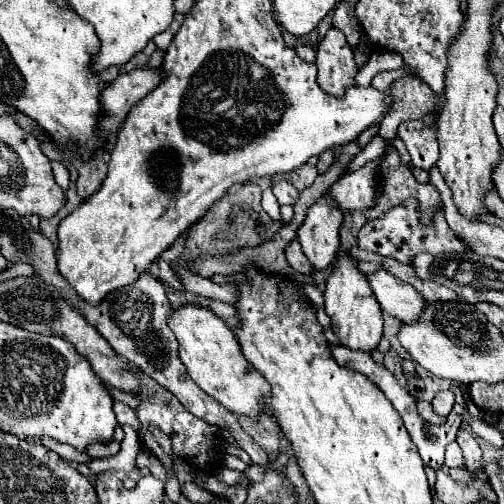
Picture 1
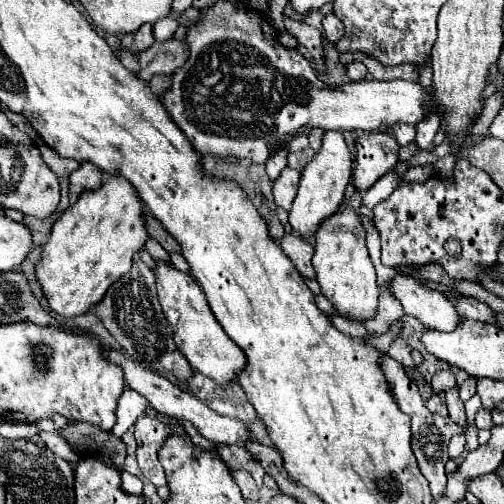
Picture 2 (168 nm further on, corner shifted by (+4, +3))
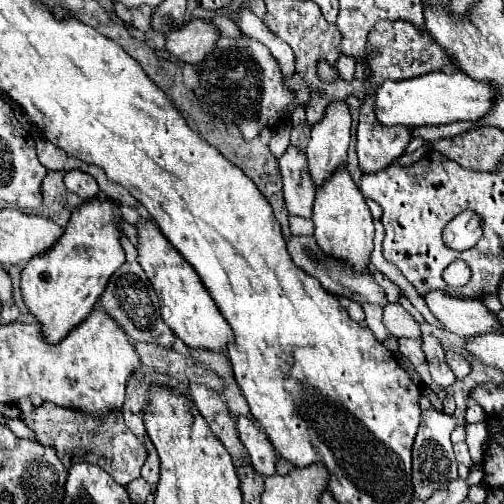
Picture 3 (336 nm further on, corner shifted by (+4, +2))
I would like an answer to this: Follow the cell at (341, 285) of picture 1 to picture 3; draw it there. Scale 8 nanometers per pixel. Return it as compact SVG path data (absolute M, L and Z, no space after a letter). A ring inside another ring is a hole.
M342 166L338 168L318 190L314 200L314 214L312 222L316 226L314 238L322 252L342 258L354 266L354 270L368 270L368 260L372 252L372 236L374 224L372 214L368 210L366 198L362 196L360 188L350 178L350 172Z

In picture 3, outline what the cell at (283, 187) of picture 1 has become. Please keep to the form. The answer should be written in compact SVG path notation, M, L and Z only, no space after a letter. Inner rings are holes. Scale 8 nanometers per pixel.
M288 146L288 150L280 156L280 172L284 178L284 200L286 208L292 216L310 218L312 216L312 196L316 192L316 184L308 174L308 158L296 146Z

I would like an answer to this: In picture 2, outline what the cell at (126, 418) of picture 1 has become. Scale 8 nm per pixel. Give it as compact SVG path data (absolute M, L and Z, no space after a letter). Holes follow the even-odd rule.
M140 417L134 423L134 437L138 441L136 459L140 465L140 471L156 487L164 487L166 485L166 473L164 473L156 453L160 451L166 437L170 437L170 427L166 427L164 423L160 423L156 419Z

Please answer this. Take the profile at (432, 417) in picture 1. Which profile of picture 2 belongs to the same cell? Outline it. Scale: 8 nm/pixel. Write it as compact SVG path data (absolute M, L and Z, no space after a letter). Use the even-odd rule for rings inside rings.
M432 395L428 401L424 401L424 405L432 411L432 413L440 413L440 415L448 415L448 409L446 409L446 403L438 397L438 395Z

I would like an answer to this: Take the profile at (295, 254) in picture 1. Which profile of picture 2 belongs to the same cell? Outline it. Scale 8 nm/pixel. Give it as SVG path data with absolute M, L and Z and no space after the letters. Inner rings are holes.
M290 233L290 235L282 237L280 247L292 259L294 267L300 271L302 277L308 277L308 279L316 277L314 267L312 267L312 255L314 255L314 245L312 243L306 243L306 241L302 241L302 237Z

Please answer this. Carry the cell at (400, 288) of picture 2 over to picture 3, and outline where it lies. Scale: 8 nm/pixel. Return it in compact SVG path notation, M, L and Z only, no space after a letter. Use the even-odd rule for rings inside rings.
M448 292L426 294L426 304L442 326L462 338L472 338L488 332L502 332L502 326L494 312L490 312L482 300L458 298Z

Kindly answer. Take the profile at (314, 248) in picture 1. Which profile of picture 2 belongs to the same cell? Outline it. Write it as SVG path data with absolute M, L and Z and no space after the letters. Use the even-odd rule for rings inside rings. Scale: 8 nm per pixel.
M324 133L322 149L314 155L314 159L302 171L298 195L296 195L296 199L292 203L292 209L290 209L290 219L288 221L290 221L292 229L302 239L314 237L318 227L328 217L338 213L342 197L344 197L344 189L350 183L350 175L352 175L352 159L350 159L350 151L346 147L346 141L344 141L342 133Z

